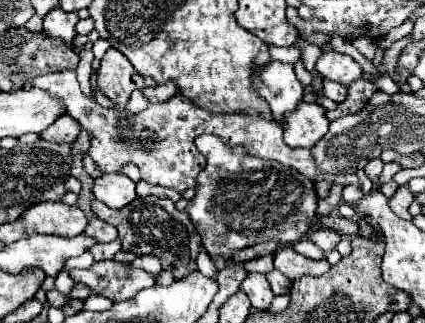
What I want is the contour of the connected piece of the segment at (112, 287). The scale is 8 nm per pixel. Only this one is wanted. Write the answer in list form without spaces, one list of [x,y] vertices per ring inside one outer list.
[[[116,260],[96,262],[88,270],[72,270],[70,276],[86,284],[94,294],[108,296],[112,302],[120,300],[120,296],[134,296],[138,290],[156,284],[152,274]]]

